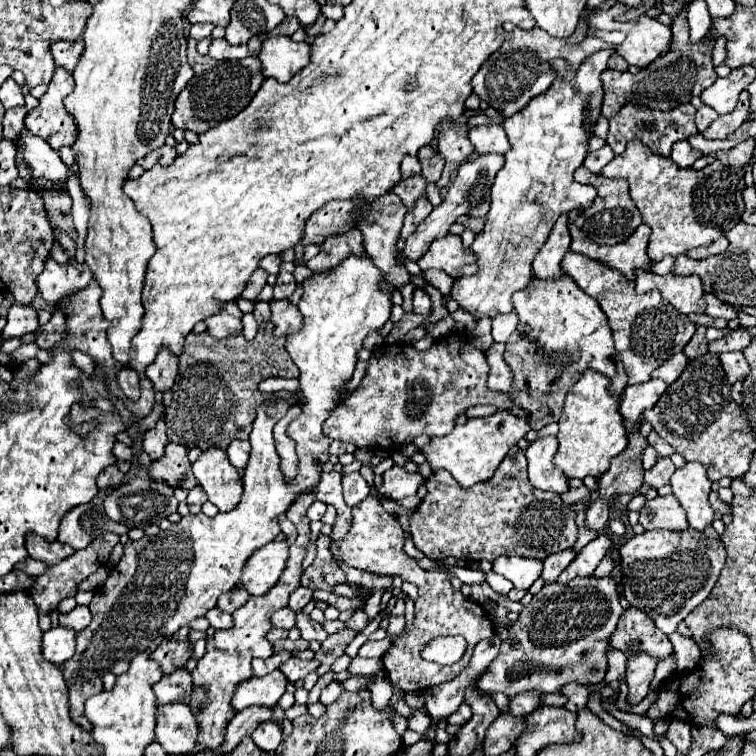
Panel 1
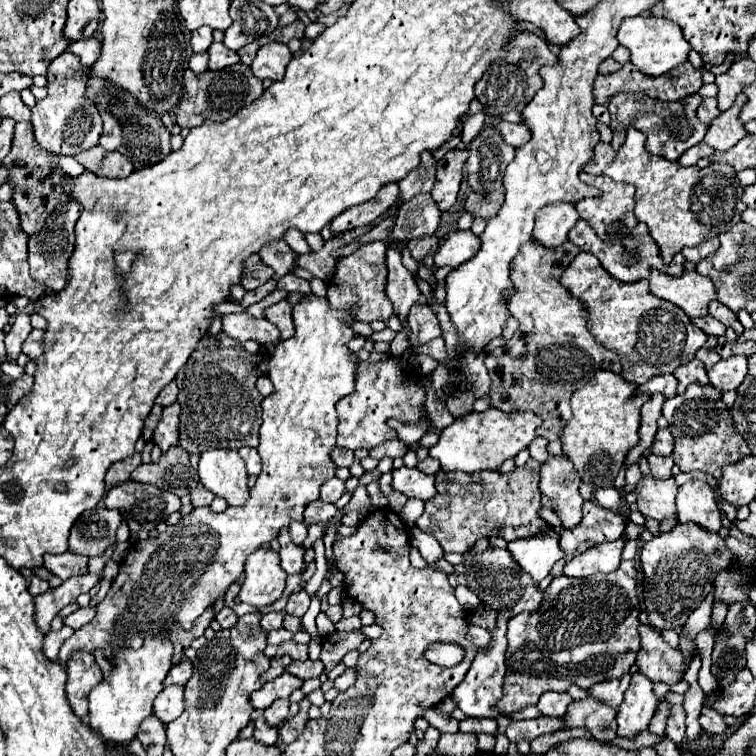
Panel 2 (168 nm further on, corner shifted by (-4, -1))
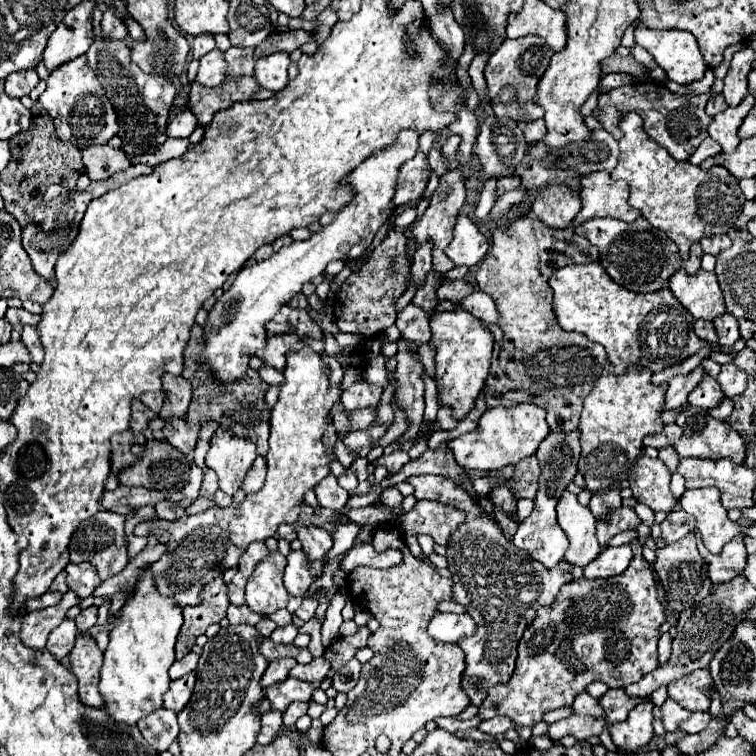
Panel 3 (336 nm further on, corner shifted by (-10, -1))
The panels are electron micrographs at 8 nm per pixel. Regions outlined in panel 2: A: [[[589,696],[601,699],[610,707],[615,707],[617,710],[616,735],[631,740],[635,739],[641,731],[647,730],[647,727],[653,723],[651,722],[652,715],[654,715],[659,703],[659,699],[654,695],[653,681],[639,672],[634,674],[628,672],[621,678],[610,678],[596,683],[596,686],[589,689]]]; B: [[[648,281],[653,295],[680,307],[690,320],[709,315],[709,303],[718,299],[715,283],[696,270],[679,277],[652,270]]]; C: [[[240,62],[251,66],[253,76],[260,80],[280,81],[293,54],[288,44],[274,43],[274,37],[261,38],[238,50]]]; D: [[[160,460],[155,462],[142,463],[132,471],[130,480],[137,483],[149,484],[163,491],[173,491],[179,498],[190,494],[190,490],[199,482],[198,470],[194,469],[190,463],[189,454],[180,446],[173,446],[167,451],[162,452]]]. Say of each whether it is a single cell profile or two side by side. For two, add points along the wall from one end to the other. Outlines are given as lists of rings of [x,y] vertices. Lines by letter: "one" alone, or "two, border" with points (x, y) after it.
A: two, border (632, 674), (623, 695), (623, 700), (617, 707), (617, 710)
B: one
C: two, border (273, 42), (267, 41), (256, 52), (251, 66)
D: one

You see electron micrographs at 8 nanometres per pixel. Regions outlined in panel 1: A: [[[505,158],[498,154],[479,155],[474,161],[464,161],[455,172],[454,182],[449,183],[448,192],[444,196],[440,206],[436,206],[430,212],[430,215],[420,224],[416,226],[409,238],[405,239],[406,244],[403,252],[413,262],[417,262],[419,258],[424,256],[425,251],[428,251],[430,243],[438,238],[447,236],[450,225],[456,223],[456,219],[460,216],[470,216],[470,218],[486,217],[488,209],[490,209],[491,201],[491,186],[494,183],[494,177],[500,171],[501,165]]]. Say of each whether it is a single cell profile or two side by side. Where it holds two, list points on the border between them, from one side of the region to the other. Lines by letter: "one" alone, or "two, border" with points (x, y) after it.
A: one

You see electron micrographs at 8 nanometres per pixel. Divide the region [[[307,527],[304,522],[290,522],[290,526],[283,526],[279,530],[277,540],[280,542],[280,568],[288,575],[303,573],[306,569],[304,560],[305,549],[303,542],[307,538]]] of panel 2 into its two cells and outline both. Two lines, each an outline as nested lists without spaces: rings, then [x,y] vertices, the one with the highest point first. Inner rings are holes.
[[[290,522],[290,526],[287,526],[287,531],[293,543],[299,546],[303,545],[302,543],[305,541],[308,534],[307,527],[304,522]]]
[[[287,526],[280,528],[277,540],[280,542],[280,551],[278,554],[281,570],[288,575],[305,572],[308,569],[304,560],[305,549],[303,546],[293,543],[287,531]]]

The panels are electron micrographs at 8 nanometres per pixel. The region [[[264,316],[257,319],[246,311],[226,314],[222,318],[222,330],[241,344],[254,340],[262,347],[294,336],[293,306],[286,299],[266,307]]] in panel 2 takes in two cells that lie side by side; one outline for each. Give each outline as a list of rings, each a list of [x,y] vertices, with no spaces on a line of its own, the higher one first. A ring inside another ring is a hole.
[[[286,299],[266,307],[264,316],[280,330],[281,340],[287,340],[294,336],[293,306]]]
[[[248,312],[226,314],[222,318],[222,330],[241,344],[254,340],[260,346],[281,341],[280,330],[268,319],[249,315]]]

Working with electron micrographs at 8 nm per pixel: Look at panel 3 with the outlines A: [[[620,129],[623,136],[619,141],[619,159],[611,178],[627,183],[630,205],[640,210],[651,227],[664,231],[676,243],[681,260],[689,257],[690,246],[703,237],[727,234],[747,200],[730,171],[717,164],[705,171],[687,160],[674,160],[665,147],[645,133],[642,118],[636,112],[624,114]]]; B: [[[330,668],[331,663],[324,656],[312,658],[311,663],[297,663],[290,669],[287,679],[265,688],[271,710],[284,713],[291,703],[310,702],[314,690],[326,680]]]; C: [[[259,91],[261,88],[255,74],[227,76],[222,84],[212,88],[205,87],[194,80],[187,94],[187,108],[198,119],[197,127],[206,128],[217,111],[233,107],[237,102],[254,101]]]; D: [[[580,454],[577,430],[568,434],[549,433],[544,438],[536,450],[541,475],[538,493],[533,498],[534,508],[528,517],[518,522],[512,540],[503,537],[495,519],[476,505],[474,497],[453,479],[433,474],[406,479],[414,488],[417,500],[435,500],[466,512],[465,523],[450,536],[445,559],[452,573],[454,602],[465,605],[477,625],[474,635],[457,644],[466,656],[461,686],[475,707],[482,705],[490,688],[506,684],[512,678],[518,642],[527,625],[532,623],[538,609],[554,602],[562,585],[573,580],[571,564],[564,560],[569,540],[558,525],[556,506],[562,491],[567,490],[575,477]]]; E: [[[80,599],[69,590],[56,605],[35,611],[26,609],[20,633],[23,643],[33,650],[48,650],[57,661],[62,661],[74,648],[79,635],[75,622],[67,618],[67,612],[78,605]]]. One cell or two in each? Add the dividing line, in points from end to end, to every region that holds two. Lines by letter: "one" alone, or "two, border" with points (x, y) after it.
A: one
B: two, border (289, 676), (291, 675), (308, 682), (320, 682)
C: one
D: two, border (511, 540), (515, 546), (524, 550), (547, 568), (563, 560)
E: two, border (66, 618), (49, 633), (45, 642), (45, 649)

